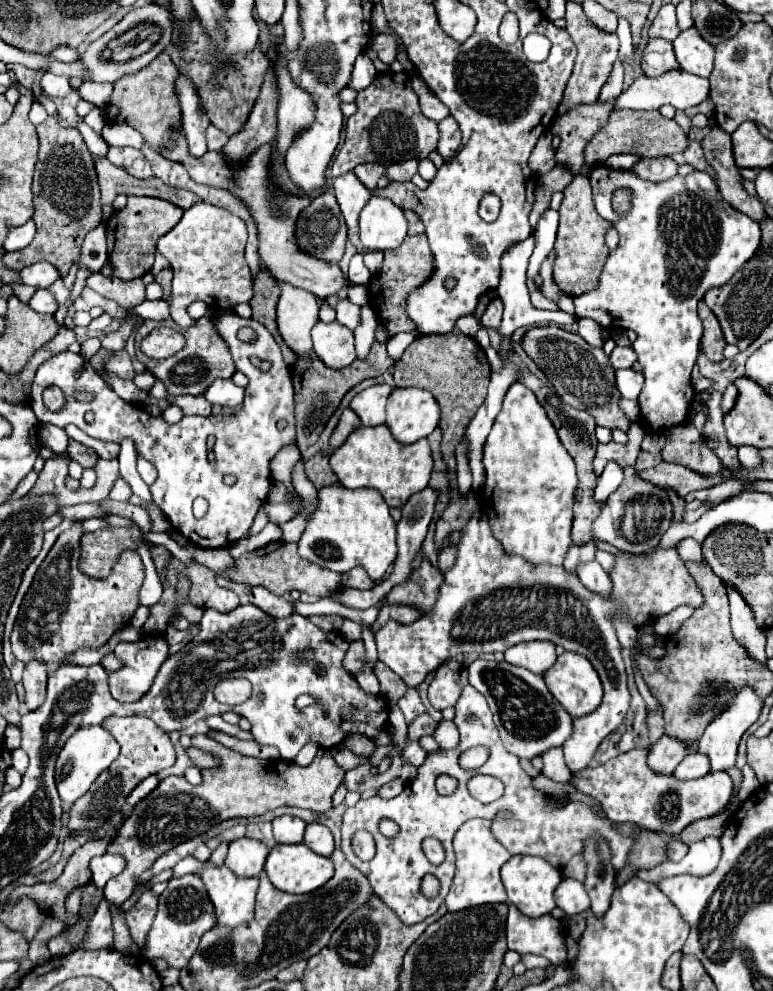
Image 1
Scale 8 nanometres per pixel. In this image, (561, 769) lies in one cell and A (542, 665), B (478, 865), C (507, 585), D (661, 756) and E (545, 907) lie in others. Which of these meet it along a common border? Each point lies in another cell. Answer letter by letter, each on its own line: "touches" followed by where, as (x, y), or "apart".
A: apart
B: apart
C: touches (564, 760)
D: apart
E: apart

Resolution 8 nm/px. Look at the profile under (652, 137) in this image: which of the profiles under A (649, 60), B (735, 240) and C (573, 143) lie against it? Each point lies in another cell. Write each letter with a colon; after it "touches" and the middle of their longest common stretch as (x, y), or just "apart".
A: apart
B: touches (596, 164)
C: touches (592, 137)

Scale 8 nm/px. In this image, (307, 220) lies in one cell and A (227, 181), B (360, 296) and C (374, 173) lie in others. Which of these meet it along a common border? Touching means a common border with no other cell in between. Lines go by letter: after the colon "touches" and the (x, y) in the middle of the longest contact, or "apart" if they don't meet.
A: touches (297, 245)
B: apart
C: apart

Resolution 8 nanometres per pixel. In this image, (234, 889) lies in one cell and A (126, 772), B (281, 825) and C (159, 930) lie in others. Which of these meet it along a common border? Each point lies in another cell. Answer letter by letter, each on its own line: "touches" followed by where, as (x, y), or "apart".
A: apart
B: apart
C: touches (189, 873)

